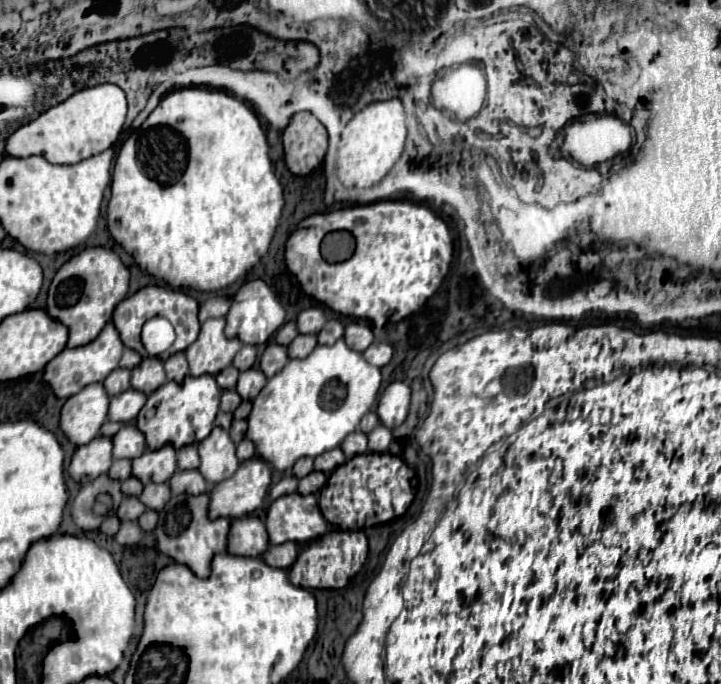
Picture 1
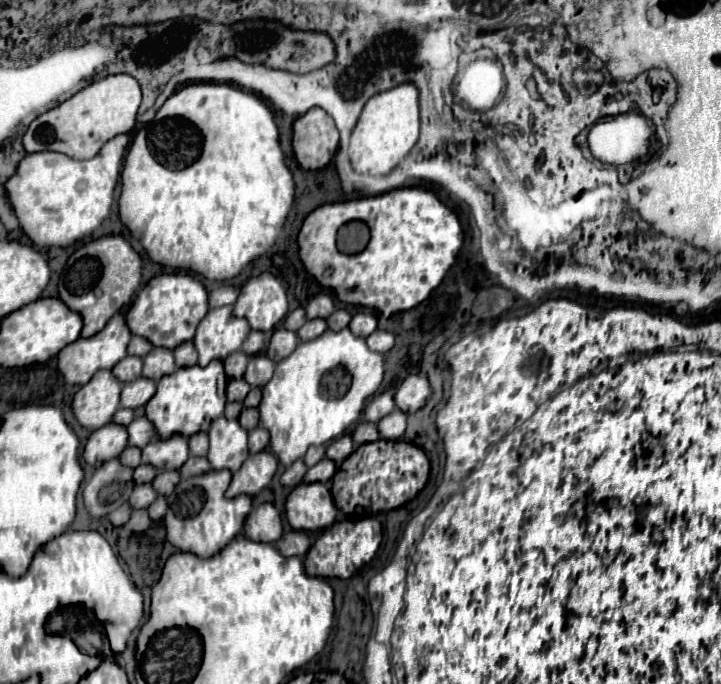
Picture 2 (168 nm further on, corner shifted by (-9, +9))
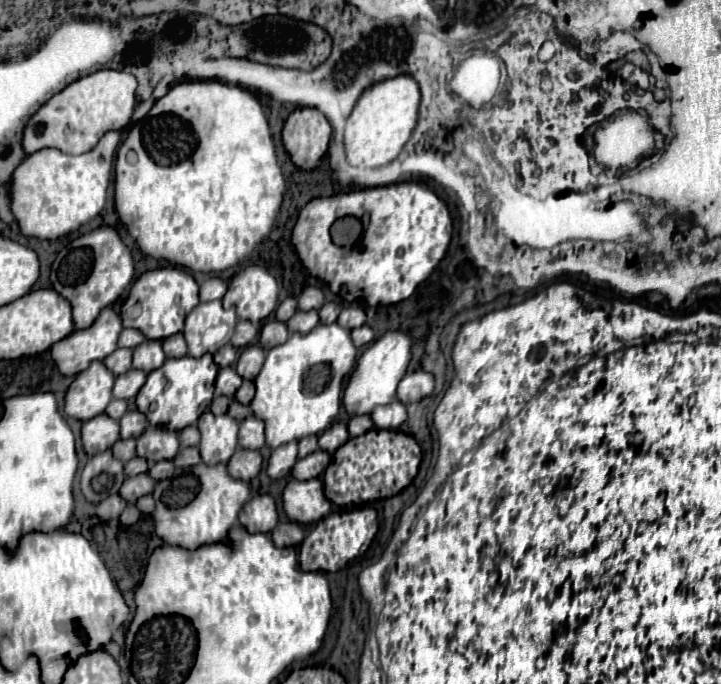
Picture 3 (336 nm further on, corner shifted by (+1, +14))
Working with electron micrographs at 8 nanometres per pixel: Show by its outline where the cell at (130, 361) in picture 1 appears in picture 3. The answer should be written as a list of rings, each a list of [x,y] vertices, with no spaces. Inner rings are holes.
[[[124,328],[120,338],[118,338],[118,346],[120,348],[136,348],[138,344],[142,344],[146,338],[142,336],[142,332],[134,330],[134,328]]]

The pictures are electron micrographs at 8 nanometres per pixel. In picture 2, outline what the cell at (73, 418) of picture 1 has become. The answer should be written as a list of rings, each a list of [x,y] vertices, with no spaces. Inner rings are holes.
[[[102,369],[74,395],[74,417],[84,429],[90,431],[108,425],[112,421],[112,415],[120,407],[120,391],[122,383],[116,381],[116,377],[110,371]]]

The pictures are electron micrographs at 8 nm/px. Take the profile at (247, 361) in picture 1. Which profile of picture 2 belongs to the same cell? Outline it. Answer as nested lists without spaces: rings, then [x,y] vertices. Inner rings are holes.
[[[250,331],[248,337],[246,337],[246,341],[244,341],[244,345],[242,345],[242,351],[244,351],[246,355],[256,355],[256,353],[260,353],[262,349],[264,349],[264,333],[260,333],[260,331]]]

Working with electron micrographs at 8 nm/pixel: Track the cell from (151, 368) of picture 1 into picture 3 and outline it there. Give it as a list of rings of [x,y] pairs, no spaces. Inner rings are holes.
[[[144,340],[138,348],[134,348],[134,362],[132,366],[138,370],[144,370],[146,374],[160,368],[164,364],[166,356],[162,350],[160,340]]]

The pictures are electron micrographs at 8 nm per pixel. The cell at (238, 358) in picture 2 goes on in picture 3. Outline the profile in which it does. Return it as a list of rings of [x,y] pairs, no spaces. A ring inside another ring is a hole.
[[[226,344],[222,346],[216,354],[214,354],[214,362],[220,366],[220,368],[228,368],[236,362],[236,348],[232,344]]]

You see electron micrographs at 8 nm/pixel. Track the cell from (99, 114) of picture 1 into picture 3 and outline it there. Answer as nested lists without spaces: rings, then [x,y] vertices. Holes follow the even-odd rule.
[[[98,70],[68,84],[28,120],[22,134],[24,152],[32,154],[48,146],[66,154],[84,154],[92,150],[108,130],[122,130],[130,122],[136,106],[134,92],[136,78],[118,70]]]

